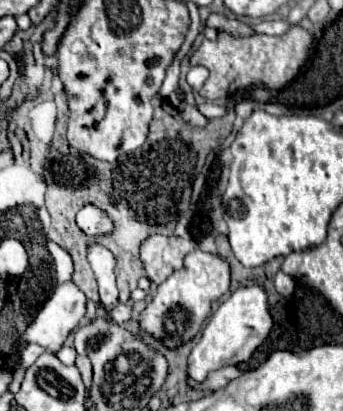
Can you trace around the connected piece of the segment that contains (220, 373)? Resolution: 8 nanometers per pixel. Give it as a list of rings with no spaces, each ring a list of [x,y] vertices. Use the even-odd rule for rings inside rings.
[[[228,366],[228,368],[220,368],[220,370],[214,370],[212,374],[208,374],[206,382],[202,382],[202,384],[198,384],[198,382],[194,382],[194,380],[188,380],[188,384],[194,386],[194,388],[220,390],[220,388],[224,388],[230,380],[234,380],[234,378],[238,378],[238,376],[240,376],[240,370],[238,370],[236,366]]]

